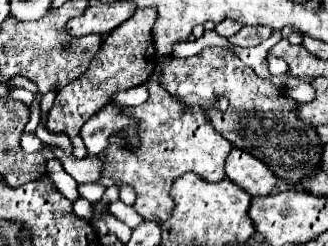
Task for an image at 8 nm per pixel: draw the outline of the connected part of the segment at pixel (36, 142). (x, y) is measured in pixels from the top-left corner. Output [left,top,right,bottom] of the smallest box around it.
[21,134,55,160]

